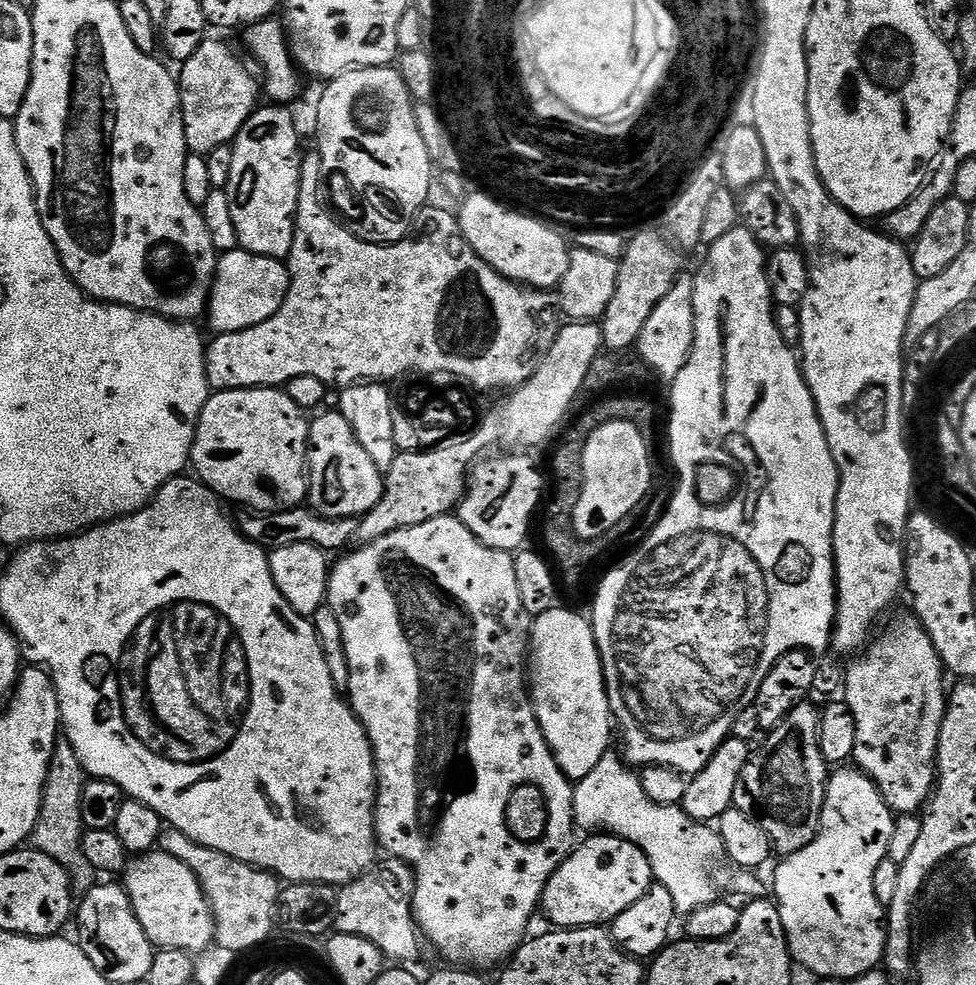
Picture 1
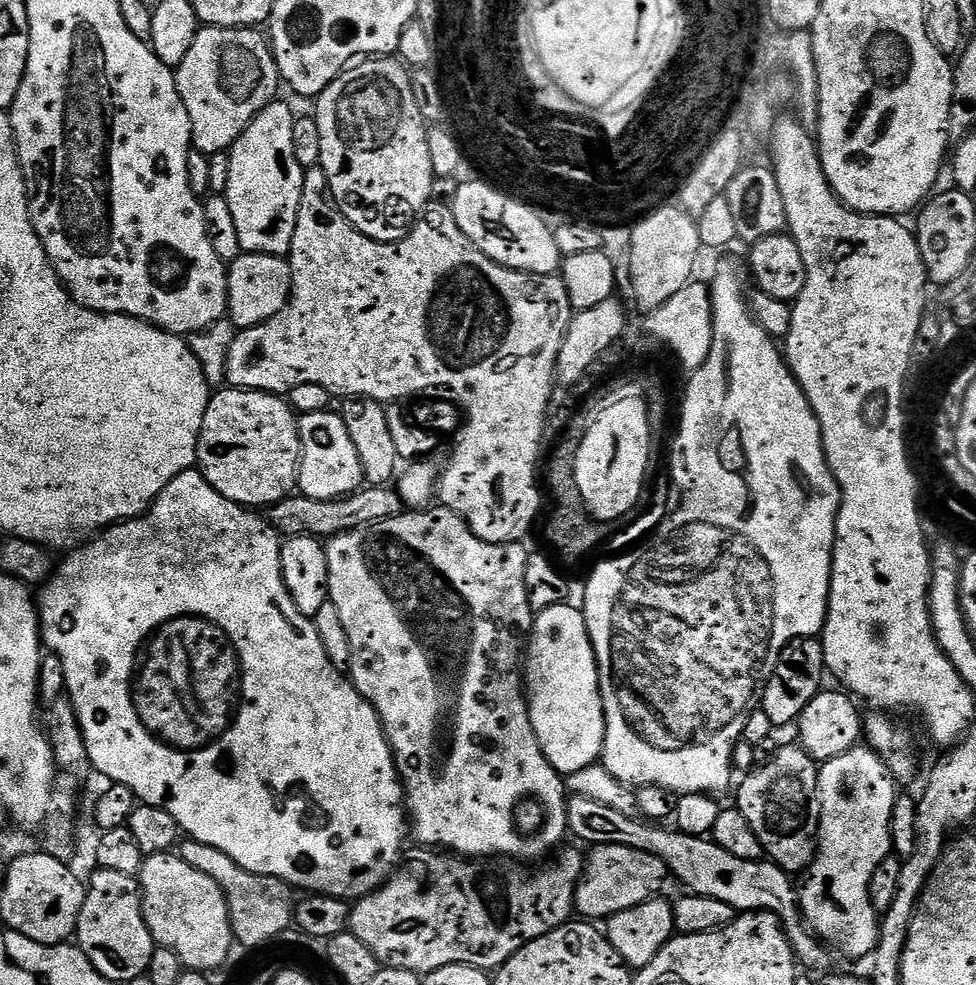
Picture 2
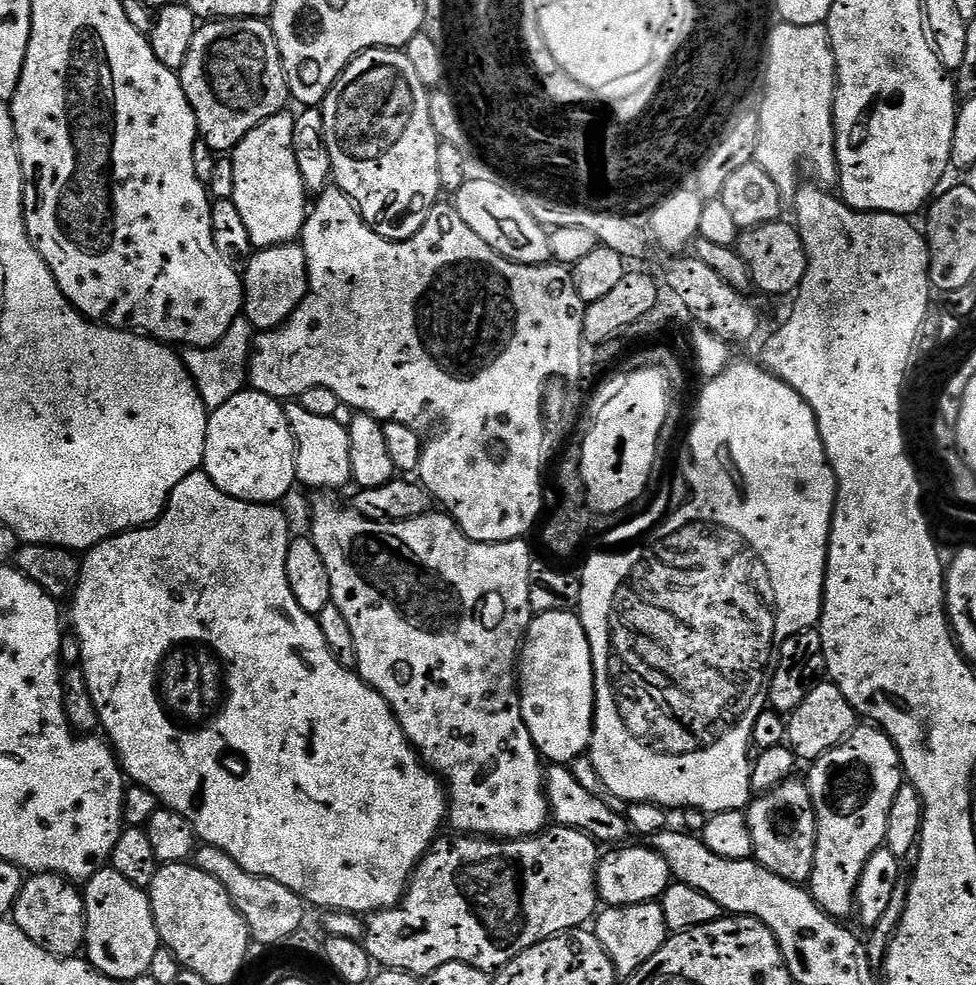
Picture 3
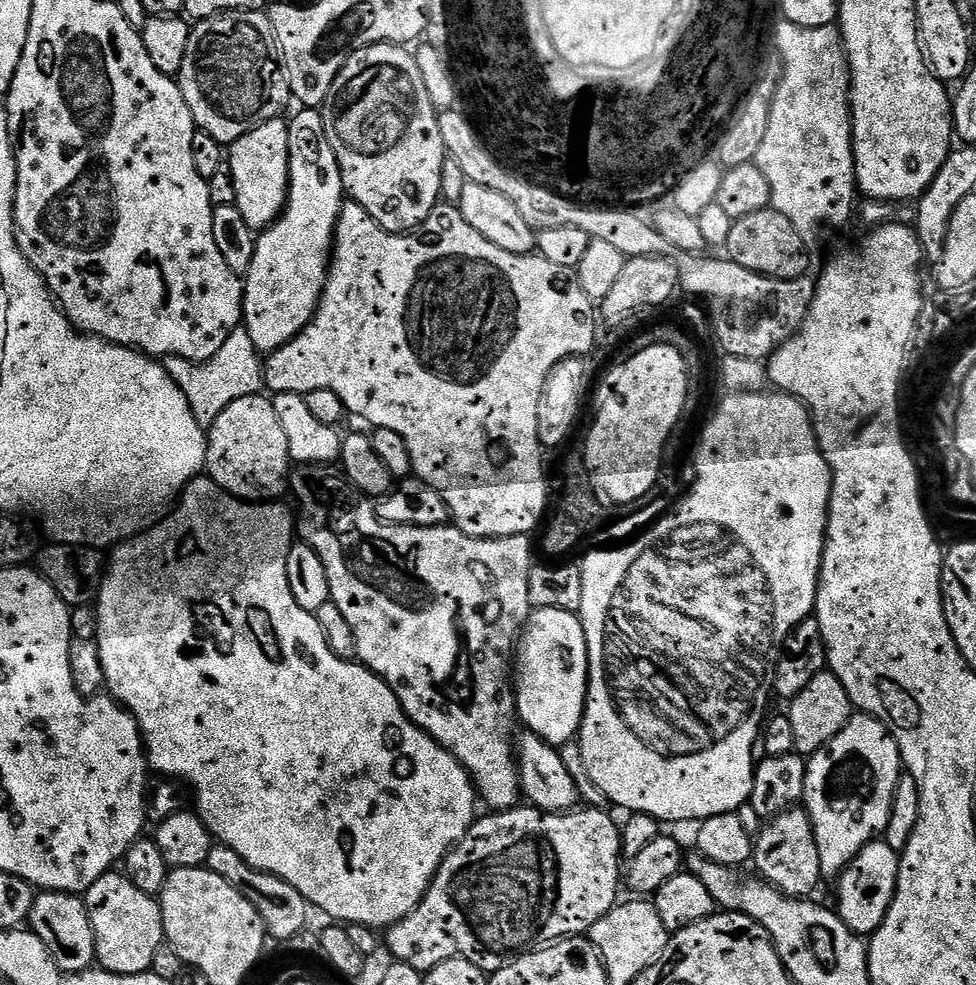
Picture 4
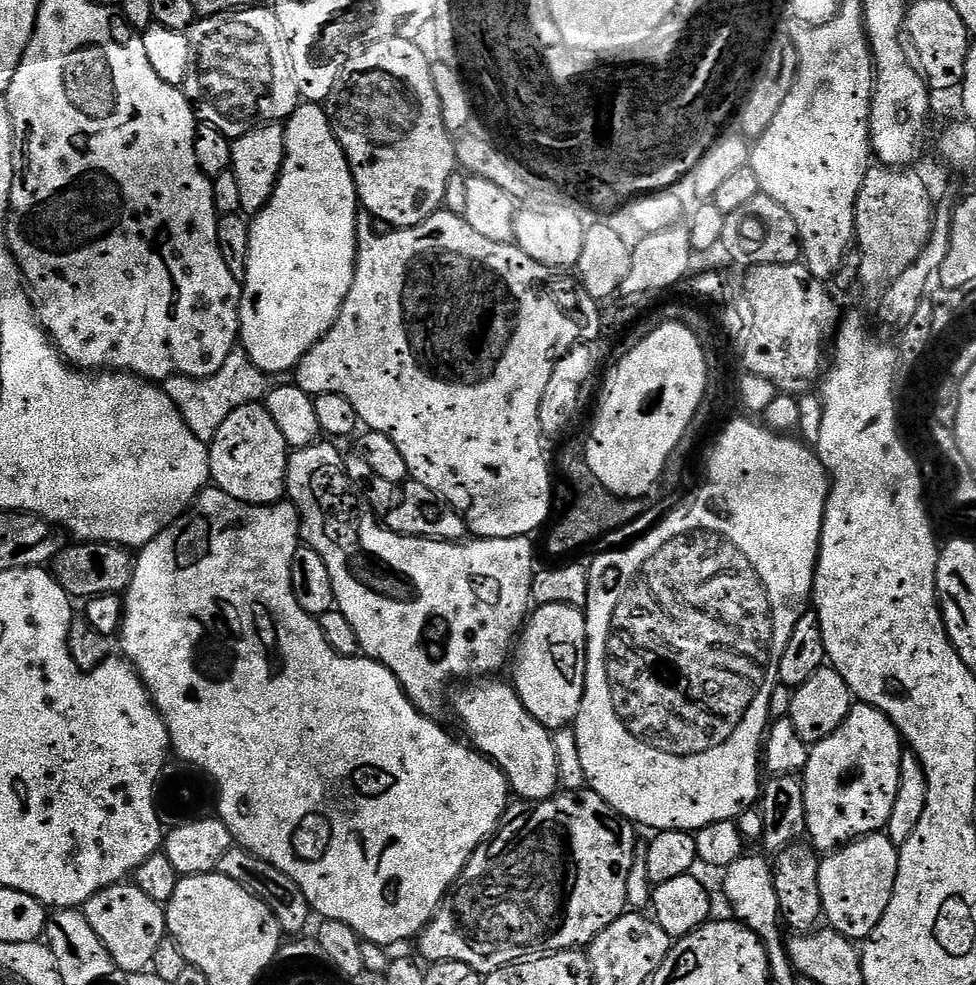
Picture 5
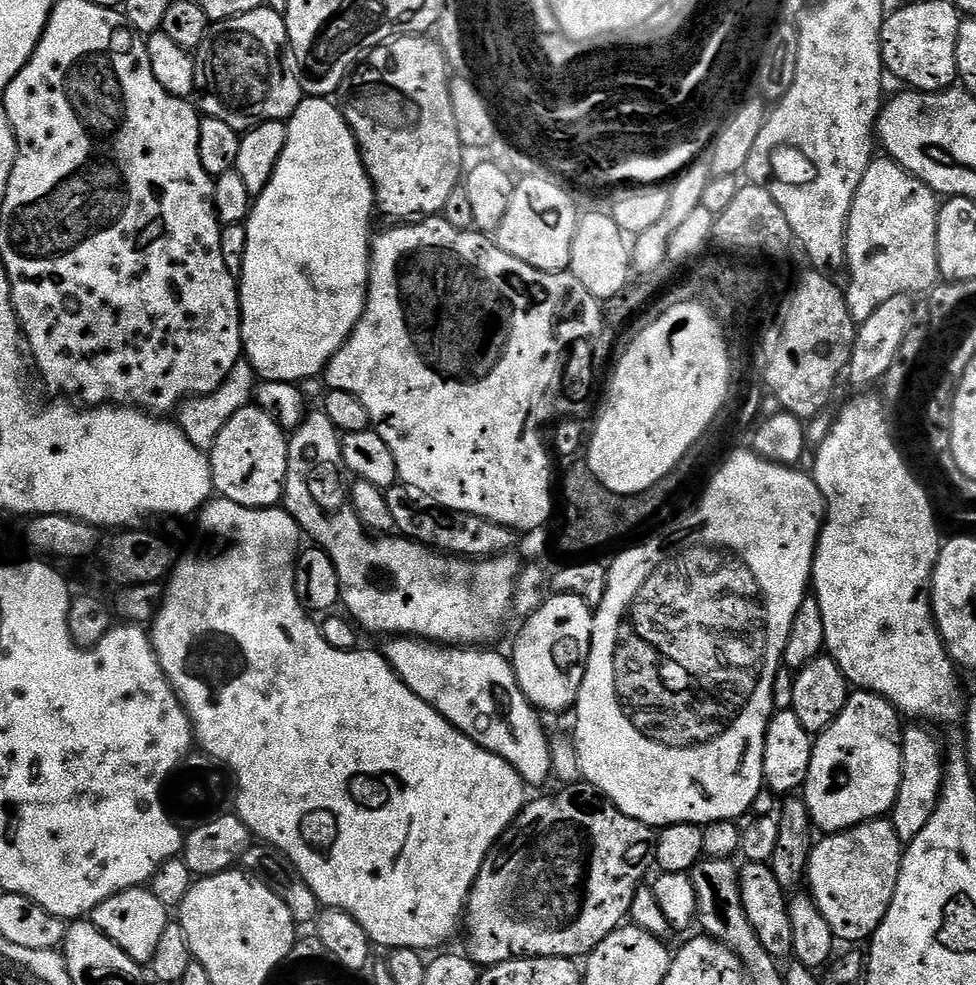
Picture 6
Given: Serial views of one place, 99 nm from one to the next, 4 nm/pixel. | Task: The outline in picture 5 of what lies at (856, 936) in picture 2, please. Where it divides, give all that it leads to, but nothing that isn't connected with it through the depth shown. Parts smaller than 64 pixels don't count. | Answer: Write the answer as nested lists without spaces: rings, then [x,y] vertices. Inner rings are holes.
[[[859,702],[853,703],[850,714],[846,718],[846,722],[838,730],[834,730],[834,734],[830,738],[826,738],[822,742],[811,745],[808,753],[808,761],[806,762],[802,777],[805,790],[805,826],[807,828],[807,839],[810,841],[817,853],[827,854],[835,852],[836,849],[851,844],[854,840],[859,840],[862,836],[871,836],[879,833],[881,830],[887,829],[888,819],[890,818],[890,810],[894,810],[894,798],[898,798],[898,782],[900,781],[900,757],[902,755],[902,737],[900,731],[890,722],[890,718],[886,718],[886,714],[882,714],[882,710],[878,710],[869,704]]]

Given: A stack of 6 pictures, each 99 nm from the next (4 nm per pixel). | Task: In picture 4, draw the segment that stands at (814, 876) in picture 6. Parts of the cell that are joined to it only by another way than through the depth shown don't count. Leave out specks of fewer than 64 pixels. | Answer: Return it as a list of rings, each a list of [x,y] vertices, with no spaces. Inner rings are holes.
[[[880,838],[866,845],[838,877],[840,885],[836,888],[835,907],[842,923],[861,938],[871,937],[872,933],[878,931],[896,899],[899,873],[899,852]]]

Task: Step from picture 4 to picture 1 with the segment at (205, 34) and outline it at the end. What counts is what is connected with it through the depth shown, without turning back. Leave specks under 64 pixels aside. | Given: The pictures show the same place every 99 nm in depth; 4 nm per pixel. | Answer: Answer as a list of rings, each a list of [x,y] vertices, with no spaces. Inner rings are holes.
[[[212,38],[205,39],[181,68],[180,105],[189,153],[207,154],[218,146],[231,144],[258,107],[256,99],[262,96],[262,84],[257,73],[240,61],[230,45]]]

